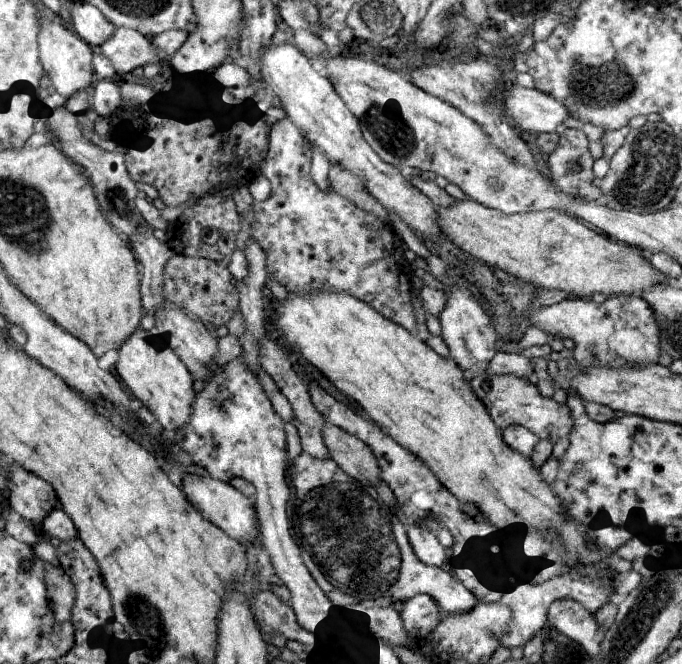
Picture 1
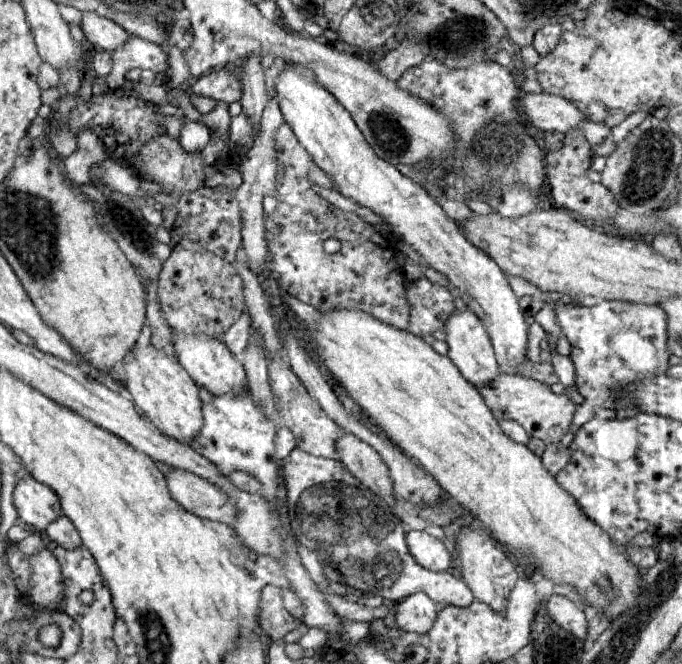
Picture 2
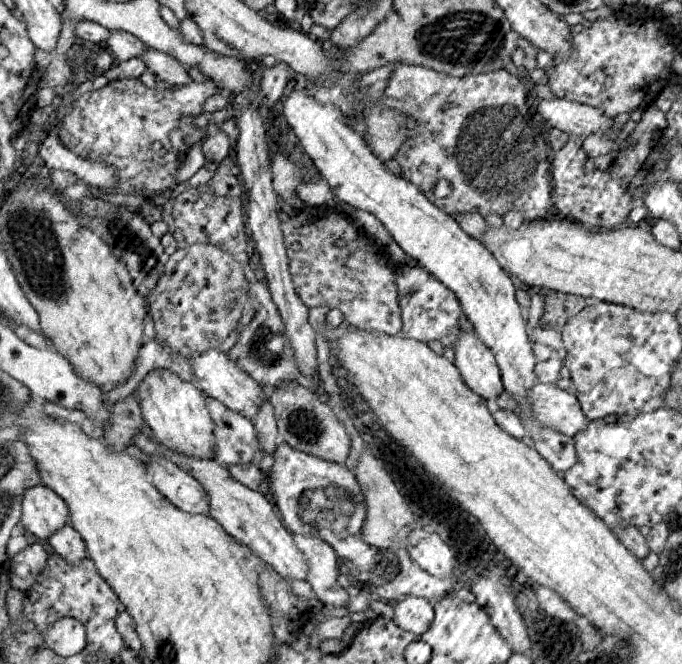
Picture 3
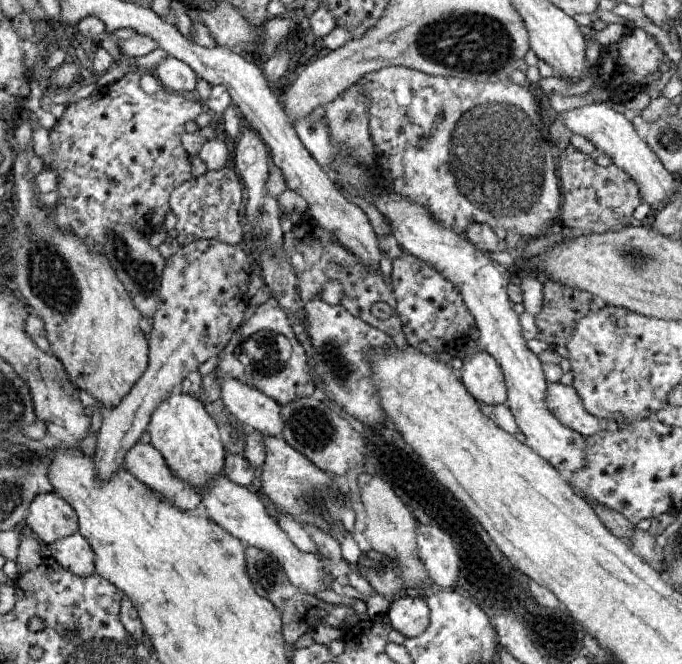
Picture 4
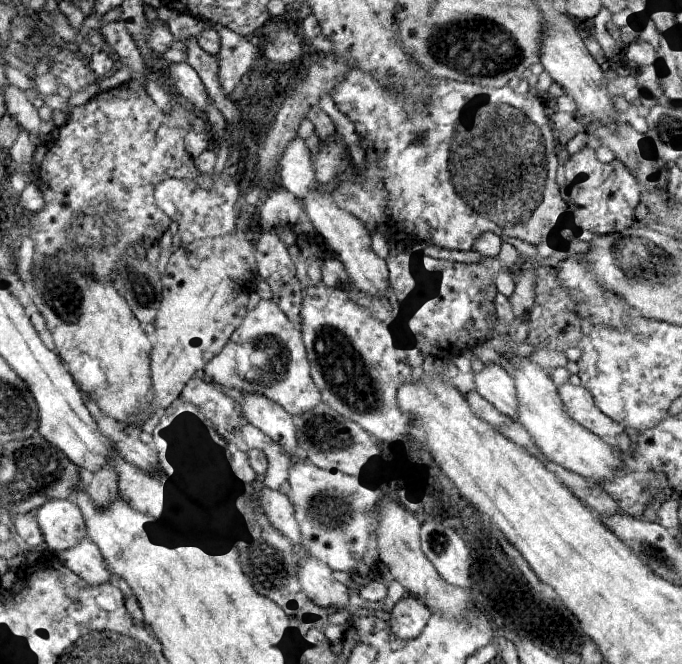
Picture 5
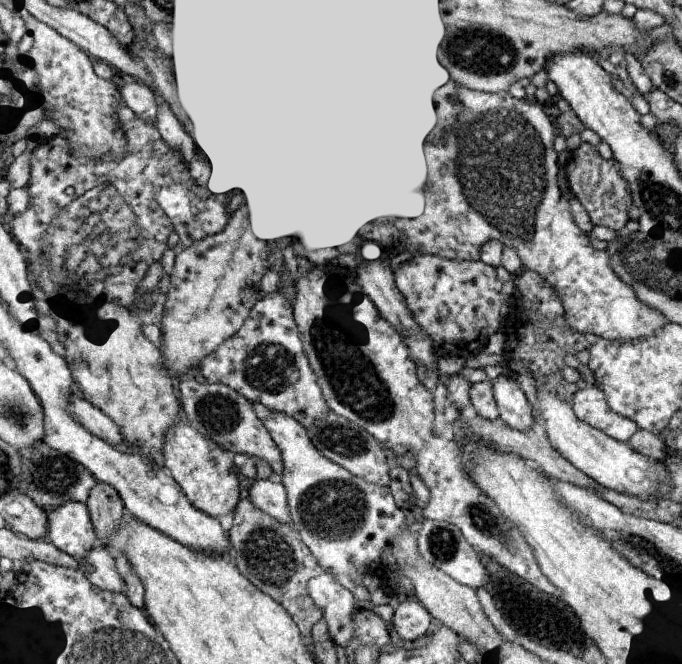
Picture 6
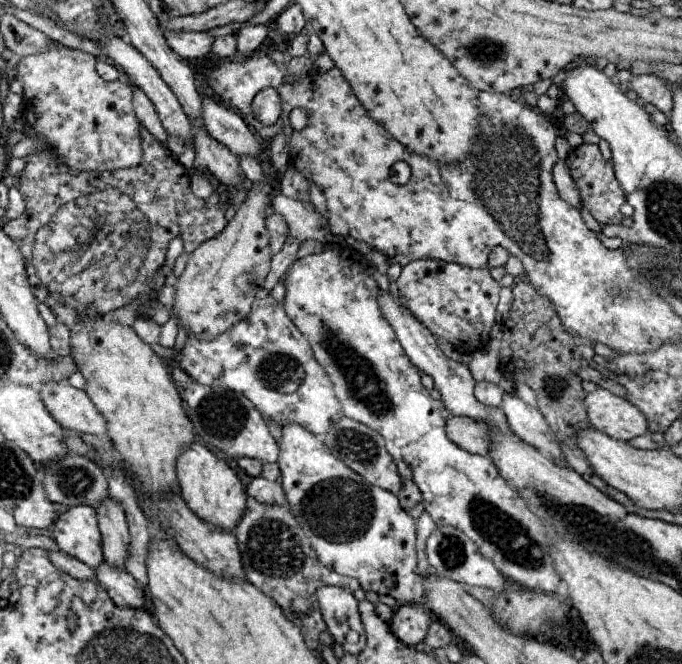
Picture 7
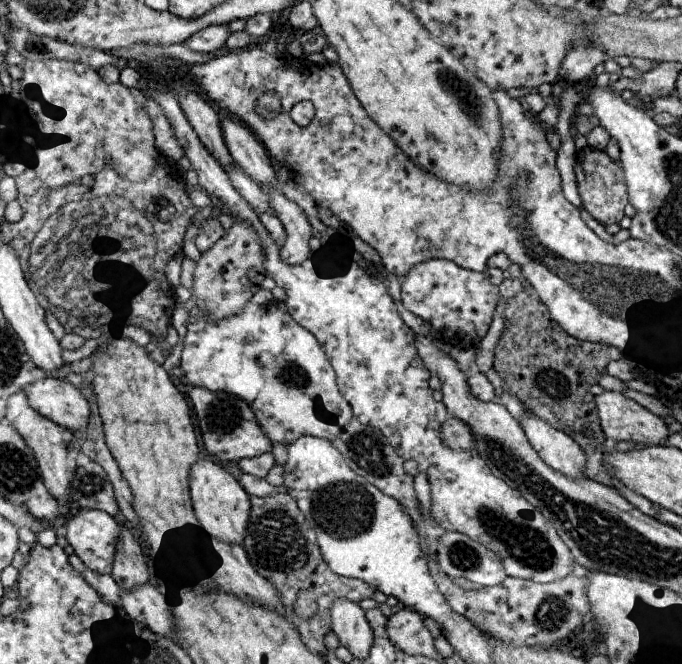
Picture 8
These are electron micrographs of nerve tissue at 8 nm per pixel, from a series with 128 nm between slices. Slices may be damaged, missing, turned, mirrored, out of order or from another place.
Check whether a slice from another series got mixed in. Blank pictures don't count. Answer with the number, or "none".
none

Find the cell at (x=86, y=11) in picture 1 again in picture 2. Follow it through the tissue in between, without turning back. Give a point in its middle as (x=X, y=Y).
(x=103, y=35)

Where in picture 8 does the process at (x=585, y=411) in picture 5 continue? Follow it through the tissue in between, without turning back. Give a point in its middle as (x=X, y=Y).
(x=622, y=420)

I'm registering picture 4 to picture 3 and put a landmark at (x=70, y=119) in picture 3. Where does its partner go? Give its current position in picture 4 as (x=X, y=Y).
(x=70, y=119)

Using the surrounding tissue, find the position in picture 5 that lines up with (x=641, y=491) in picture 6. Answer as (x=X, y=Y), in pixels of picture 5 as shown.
(x=641, y=491)

